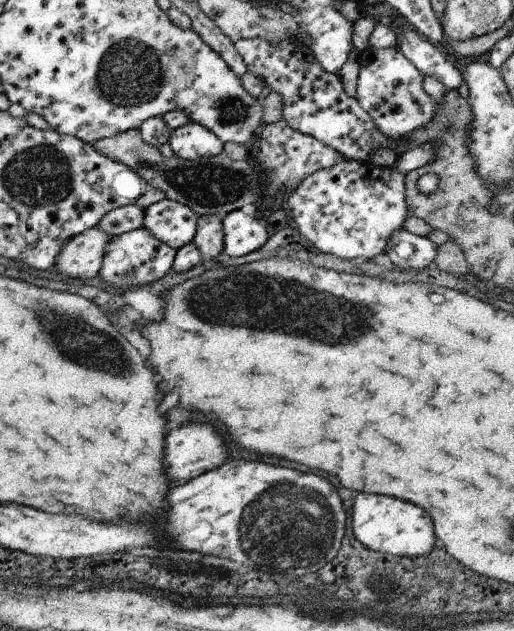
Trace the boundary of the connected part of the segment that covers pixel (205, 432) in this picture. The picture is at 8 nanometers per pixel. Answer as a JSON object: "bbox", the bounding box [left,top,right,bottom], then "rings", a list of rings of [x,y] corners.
{"bbox":[164,423,230,483],"rings":[[[184,423],[178,429],[170,431],[166,437],[166,461],[164,463],[174,483],[194,479],[202,475],[204,471],[212,471],[220,467],[228,457],[230,455],[228,455],[222,435],[210,423]]]}

